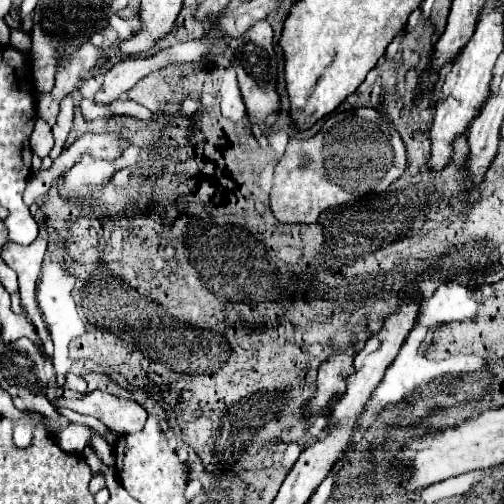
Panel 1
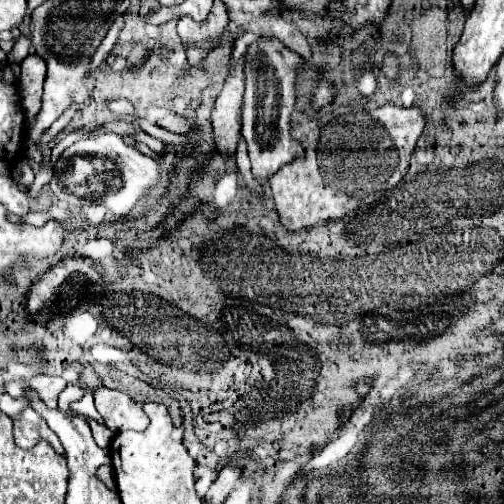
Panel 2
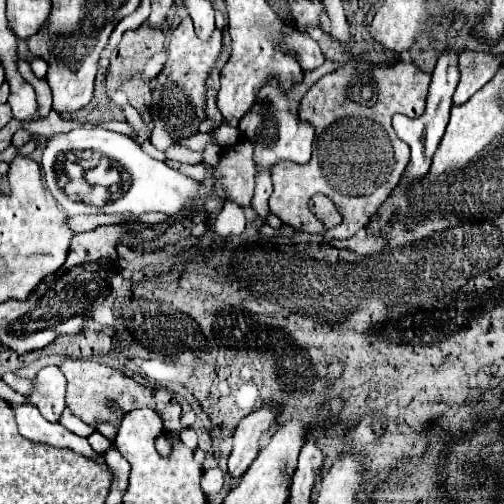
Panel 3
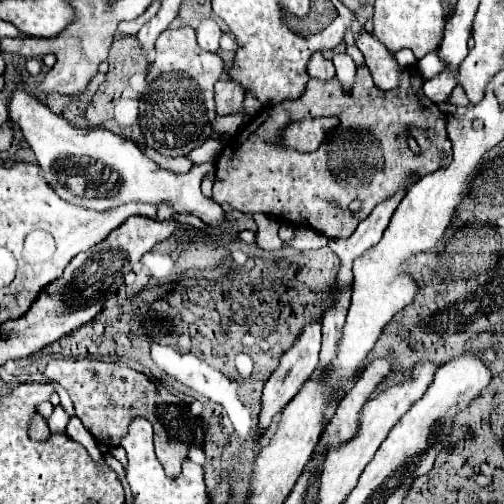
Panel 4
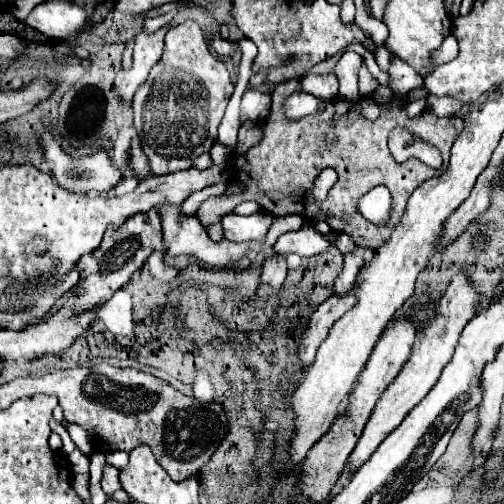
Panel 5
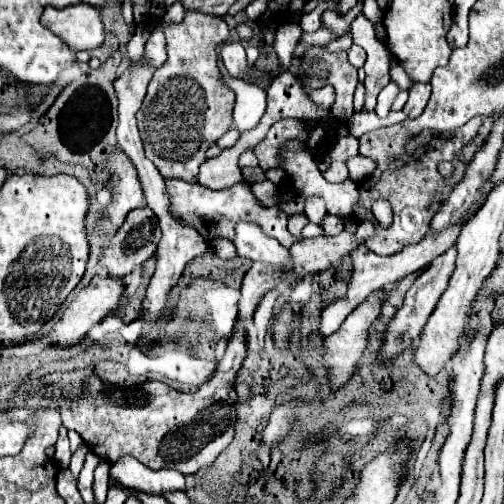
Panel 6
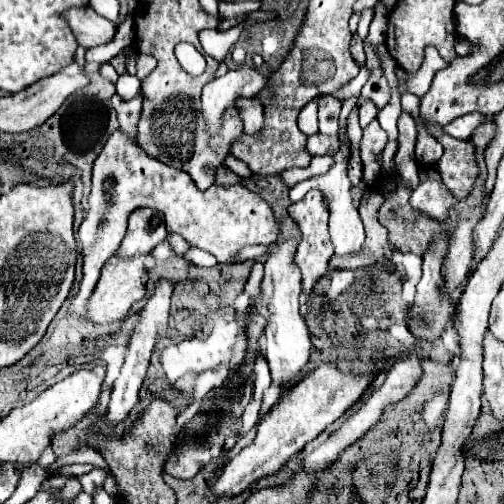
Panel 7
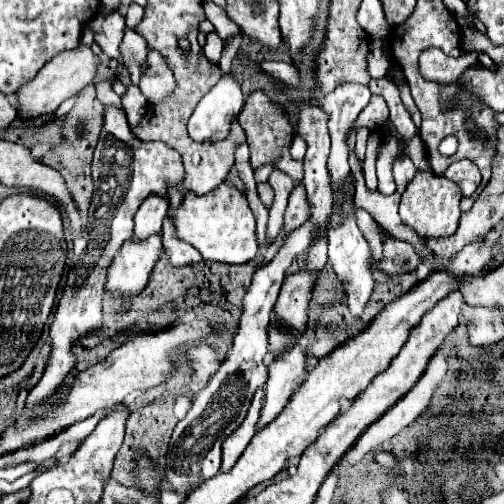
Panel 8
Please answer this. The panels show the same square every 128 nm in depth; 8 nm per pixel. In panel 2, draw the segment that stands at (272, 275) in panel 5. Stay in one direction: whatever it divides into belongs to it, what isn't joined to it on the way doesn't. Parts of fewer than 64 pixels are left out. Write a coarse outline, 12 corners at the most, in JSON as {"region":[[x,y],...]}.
{"region":[[248,50],[242,136],[260,186],[304,158],[290,134],[304,60]]}

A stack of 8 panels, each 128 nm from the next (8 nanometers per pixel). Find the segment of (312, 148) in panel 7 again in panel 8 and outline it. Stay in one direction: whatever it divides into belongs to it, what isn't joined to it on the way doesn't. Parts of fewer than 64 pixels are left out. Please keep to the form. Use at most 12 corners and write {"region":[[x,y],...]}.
{"region":[[296,134],[290,146],[290,156],[302,160],[306,154],[304,140]]}

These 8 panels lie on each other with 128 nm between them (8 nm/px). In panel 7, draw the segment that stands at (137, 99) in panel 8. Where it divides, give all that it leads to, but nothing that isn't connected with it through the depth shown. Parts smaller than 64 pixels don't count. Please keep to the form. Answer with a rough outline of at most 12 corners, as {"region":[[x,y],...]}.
{"region":[[122,74],[116,82],[116,94],[132,100],[140,92],[140,80]]}

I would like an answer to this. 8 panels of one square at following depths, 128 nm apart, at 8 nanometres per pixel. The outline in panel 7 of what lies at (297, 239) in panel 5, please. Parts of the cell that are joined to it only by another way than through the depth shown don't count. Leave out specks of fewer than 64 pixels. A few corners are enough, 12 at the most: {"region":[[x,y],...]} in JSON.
{"region":[[122,130],[94,162],[78,228],[86,310],[137,208],[169,234],[238,262],[274,244],[272,208],[242,184],[202,192]]}

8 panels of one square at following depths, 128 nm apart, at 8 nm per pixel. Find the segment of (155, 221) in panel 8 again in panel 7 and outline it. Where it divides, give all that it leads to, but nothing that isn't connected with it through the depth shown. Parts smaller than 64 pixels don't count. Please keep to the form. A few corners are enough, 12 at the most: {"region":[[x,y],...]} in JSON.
{"region":[[138,208],[128,218],[120,256],[138,256],[164,242],[164,224],[154,210]]}

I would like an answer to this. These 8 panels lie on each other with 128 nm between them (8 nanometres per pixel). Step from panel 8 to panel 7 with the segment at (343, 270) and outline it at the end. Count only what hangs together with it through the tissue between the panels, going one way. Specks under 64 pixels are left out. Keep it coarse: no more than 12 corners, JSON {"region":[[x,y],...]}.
{"region":[[344,130],[332,154],[334,166],[290,188],[320,190],[330,206],[334,254],[362,248],[364,226],[352,200],[348,178],[350,140]]}

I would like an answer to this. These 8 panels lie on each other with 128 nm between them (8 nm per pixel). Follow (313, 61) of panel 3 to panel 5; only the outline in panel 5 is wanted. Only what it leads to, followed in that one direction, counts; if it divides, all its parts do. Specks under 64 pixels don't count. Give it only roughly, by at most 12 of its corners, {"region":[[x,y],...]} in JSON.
{"region":[[306,74],[304,92],[322,100],[338,98],[338,80],[332,74]]}

